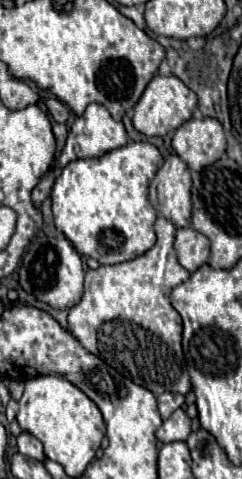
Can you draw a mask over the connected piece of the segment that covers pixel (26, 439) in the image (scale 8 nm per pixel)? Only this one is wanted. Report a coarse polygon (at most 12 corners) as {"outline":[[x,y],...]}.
{"outline":[[22,432],[18,450],[24,456],[40,460],[46,458],[42,442],[32,434]]}

